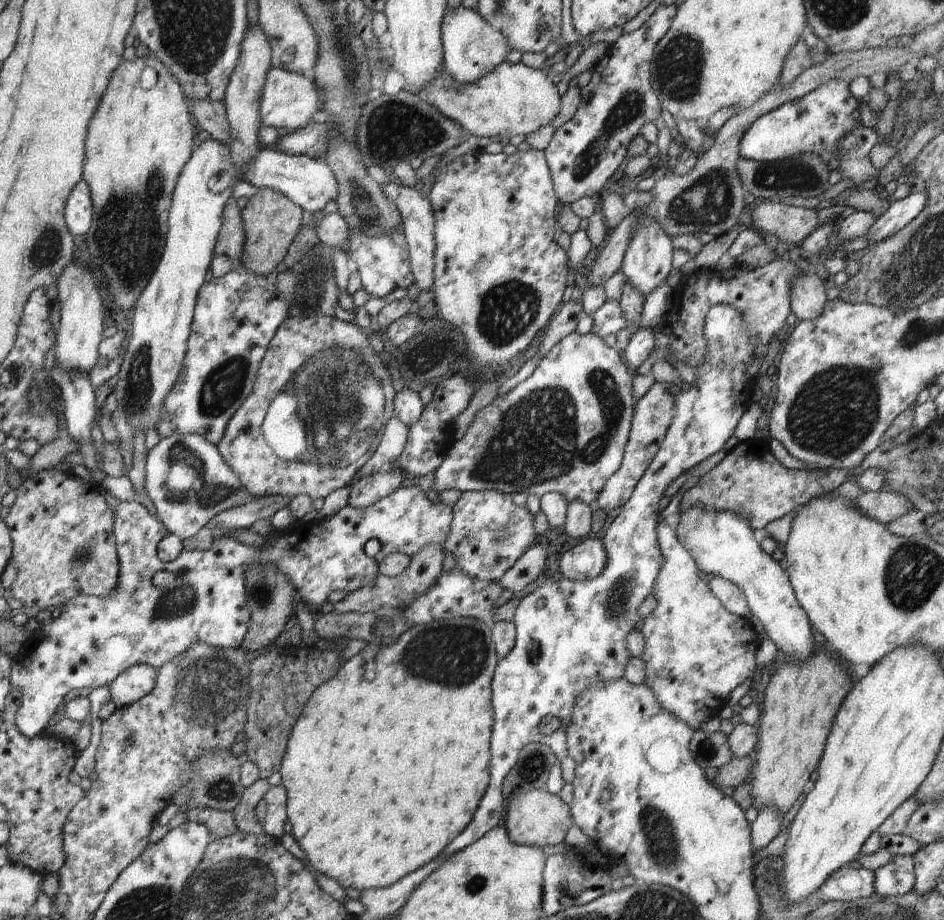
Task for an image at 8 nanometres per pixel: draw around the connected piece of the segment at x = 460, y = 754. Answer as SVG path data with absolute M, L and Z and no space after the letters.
M468 617L430 621L410 626L392 643L368 643L329 681L313 691L289 736L279 772L281 785L287 792L287 817L292 822L292 835L306 852L309 866L314 871L334 878L343 889L350 887L362 892L387 887L436 858L470 824L489 785L488 766L492 756L490 743L494 724L491 682L498 661L491 627L484 621Z

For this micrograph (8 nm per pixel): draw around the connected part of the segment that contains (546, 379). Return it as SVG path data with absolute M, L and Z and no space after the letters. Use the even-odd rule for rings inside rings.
M574 331L566 336L552 347L552 350L544 355L535 368L533 374L519 383L515 388L510 390L504 396L497 396L492 404L480 410L476 414L472 424L468 430L460 438L454 440L453 445L446 451L444 460L434 472L434 484L431 488L434 492L442 492L442 490L453 489L464 491L485 491L495 490L501 493L512 494L513 492L526 492L541 497L549 492L559 492L564 496L567 502L572 502L580 499L584 504L589 505L592 500L596 500L600 491L604 488L608 478L612 476L622 464L623 454L626 443L628 442L629 432L631 429L631 420L633 410L636 403L636 398L633 396L633 375L630 373L628 364L622 362L622 356L618 353L615 347L607 346L604 339L592 332L587 334L579 334Z

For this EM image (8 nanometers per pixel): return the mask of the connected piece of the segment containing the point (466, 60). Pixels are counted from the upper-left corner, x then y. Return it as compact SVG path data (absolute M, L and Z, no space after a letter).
M460 5L446 9L441 22L443 42L443 68L448 79L457 83L476 82L481 76L491 73L512 50L500 31L492 28L474 9Z

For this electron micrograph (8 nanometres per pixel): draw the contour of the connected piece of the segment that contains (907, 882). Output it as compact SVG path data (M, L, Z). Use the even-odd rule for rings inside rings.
M892 855L892 860L876 869L874 892L881 897L905 895L915 885L915 866L912 855Z

